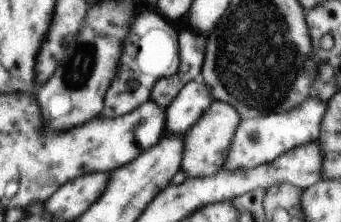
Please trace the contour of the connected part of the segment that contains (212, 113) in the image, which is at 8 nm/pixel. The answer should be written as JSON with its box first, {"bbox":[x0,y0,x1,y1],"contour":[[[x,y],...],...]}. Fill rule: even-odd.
{"bbox":[181,99,241,177],"contour":[[[212,99],[208,110],[200,115],[194,126],[191,126],[184,134],[184,150],[182,153],[181,170],[188,177],[209,177],[215,175],[225,164],[225,158],[240,124],[241,118],[237,110],[224,101]]]}

